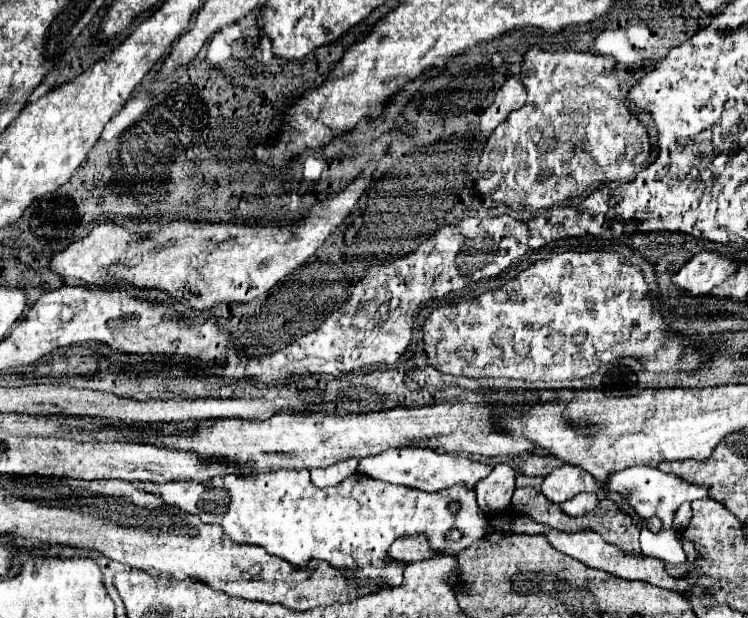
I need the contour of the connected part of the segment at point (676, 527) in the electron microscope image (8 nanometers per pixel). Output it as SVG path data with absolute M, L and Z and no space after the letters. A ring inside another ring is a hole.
M688 503L680 505L678 511L674 513L674 525L672 525L672 531L674 531L676 535L680 535L680 533L686 529L686 525L690 523L690 519L692 519L692 507L690 507Z

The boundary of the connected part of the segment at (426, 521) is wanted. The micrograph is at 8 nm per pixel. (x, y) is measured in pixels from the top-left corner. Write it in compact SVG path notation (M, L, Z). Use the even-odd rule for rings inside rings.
M264 471L264 473L254 473L254 475L222 475L222 477L212 477L208 481L172 481L172 483L152 483L152 481L140 481L138 483L142 491L160 495L166 505L178 507L190 515L198 515L204 523L218 523L224 533L236 541L236 543L252 543L260 545L272 555L292 563L298 569L308 567L310 561L326 561L328 565L342 569L348 575L348 579L354 581L354 585L366 585L374 581L374 585L388 585L388 587L400 587L404 583L404 561L396 561L388 555L388 547L394 543L394 539L400 537L410 537L410 535L426 535L430 547L438 553L446 555L458 555L462 553L468 545L474 541L484 539L488 533L488 515L480 511L476 505L474 491L466 487L464 483L458 483L450 489L436 491L436 493L426 493L426 491L416 491L410 487L394 487L384 481L370 479L368 475L354 473L342 483L334 487L316 487L310 481L308 471ZM458 499L462 503L462 509L456 517L448 513L448 501ZM450 527L458 527L462 531L462 541L456 545L448 545L444 541L444 533L448 533Z

